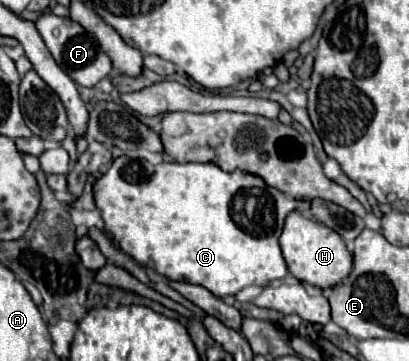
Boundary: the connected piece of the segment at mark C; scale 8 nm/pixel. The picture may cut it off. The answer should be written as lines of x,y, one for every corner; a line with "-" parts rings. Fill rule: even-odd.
121,155
121,157
113,159
107,173
95,181
93,195
95,195
95,205
99,207
99,211
103,215
105,229
113,235
113,241
119,245
119,249
125,255
133,257
145,269
151,269
157,275
167,277
169,281
183,281
183,283
191,283
191,285
201,285
201,287
209,289
215,297
225,297
225,295
235,295
237,291
241,291
243,287
249,287
249,285
263,287
267,283
283,279
289,273
285,261
281,259
279,235
281,235
285,217
297,209
297,201
291,197
285,197
285,193
281,193
277,189
269,189
261,181
261,177
253,177
247,173
225,173
225,171
217,169
217,165
209,165
209,163
159,163
159,165
151,165
145,159
131,159
127,155

